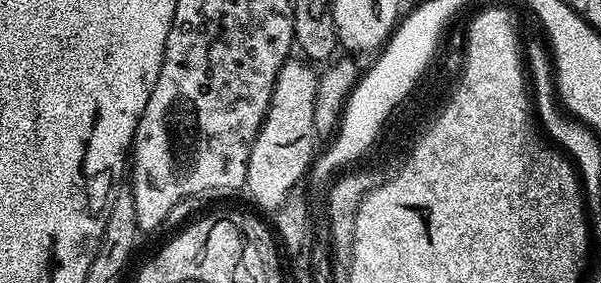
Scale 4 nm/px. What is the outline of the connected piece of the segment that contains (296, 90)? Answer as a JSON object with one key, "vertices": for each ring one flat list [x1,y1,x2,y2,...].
{"vertices":[[290,58,289,62,281,67,277,74,277,80,273,86,271,105,265,114,265,120,257,131,255,141,251,145,251,157,247,161,247,177,244,190,249,191,253,203,270,213,276,212,279,207,294,194,293,186,310,174,310,167,315,162,315,150,313,146,319,142,319,136,315,129,315,93,317,92,318,72,312,71,308,62,300,58]]}

